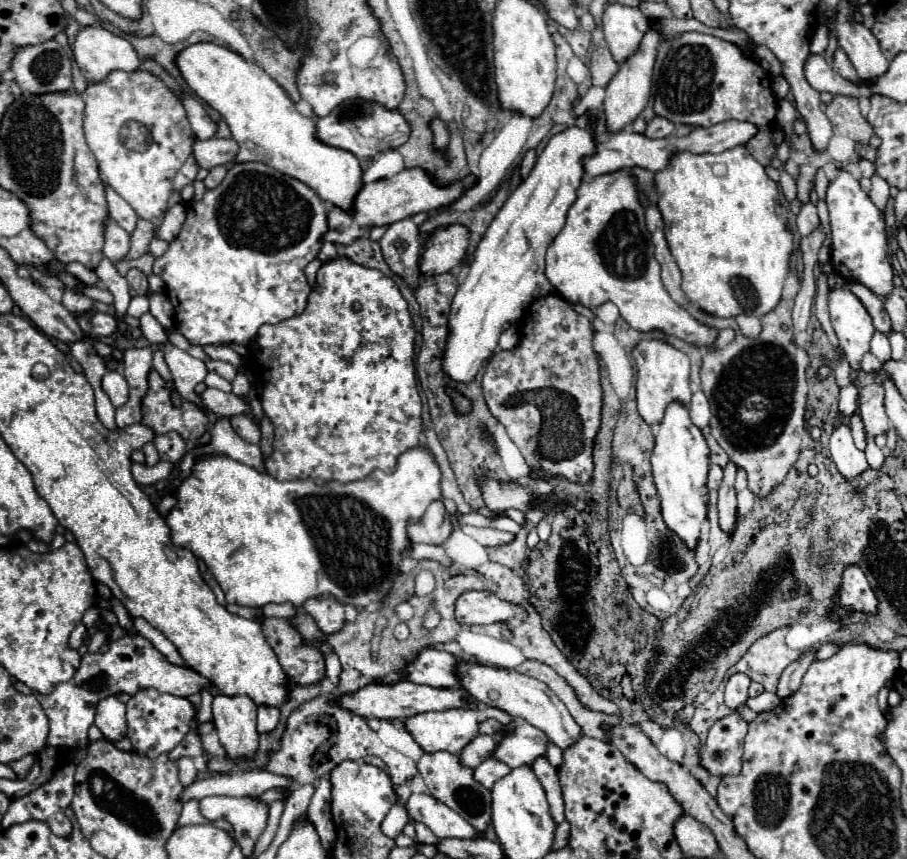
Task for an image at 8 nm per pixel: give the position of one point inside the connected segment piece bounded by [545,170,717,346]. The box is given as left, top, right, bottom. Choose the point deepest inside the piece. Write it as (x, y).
(604, 253)

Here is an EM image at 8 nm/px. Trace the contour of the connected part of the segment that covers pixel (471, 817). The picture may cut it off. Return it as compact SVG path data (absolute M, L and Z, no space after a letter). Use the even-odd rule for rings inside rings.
M439 750L439 752L425 752L421 760L417 762L417 770L421 778L425 780L425 786L433 798L453 808L457 814L461 814L469 824L477 826L477 830L485 830L491 820L491 790L487 790L483 784L479 784L473 778L473 768L463 766L459 762L457 754Z

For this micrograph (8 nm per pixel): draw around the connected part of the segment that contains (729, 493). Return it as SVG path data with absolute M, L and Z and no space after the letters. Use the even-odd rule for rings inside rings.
M729 462L725 468L723 484L719 488L719 526L723 532L731 534L737 520L737 496L735 496L735 472L737 468Z

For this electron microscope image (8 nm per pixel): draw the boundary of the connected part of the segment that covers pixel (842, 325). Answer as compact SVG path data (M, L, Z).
M831 290L829 312L849 366L855 372L861 372L861 358L869 352L869 342L875 334L863 302L851 290Z

